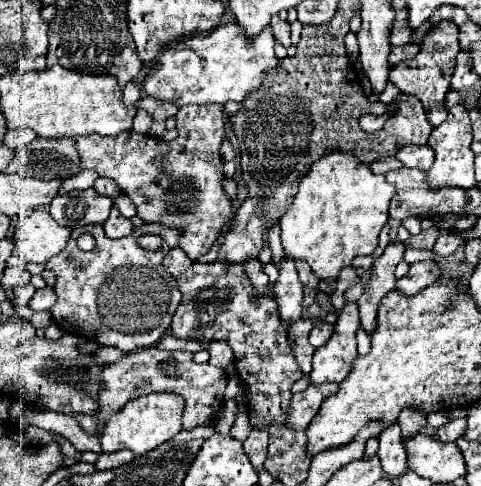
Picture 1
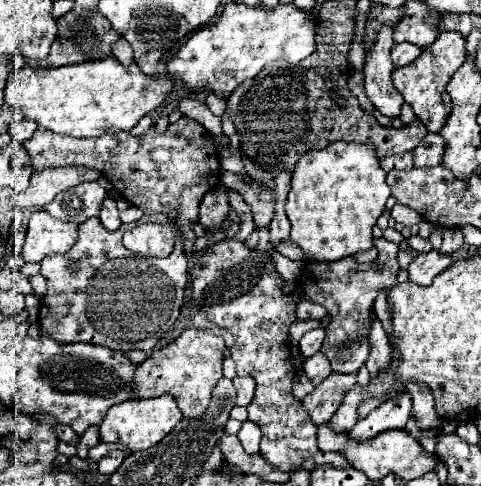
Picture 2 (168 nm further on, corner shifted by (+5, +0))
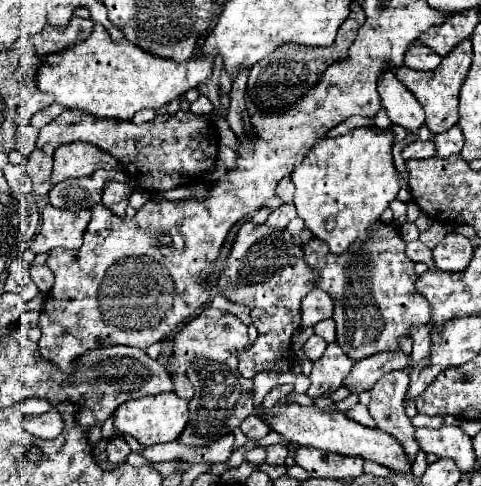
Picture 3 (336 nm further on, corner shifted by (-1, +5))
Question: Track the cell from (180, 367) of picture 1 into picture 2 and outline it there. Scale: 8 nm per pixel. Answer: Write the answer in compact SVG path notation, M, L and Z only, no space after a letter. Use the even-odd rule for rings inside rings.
M190 325L170 345L152 351L142 365L136 365L136 395L140 399L172 395L184 417L200 417L210 403L214 385L222 377L224 347L226 345L222 337L200 331L196 325Z

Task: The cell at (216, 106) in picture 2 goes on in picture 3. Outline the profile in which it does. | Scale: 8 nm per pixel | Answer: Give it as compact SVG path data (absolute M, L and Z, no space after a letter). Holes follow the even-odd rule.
M200 96L196 102L192 102L192 106L190 106L190 112L194 112L194 114L198 114L198 116L202 116L202 114L208 114L208 112L212 112L214 110L214 104L206 98L206 96Z

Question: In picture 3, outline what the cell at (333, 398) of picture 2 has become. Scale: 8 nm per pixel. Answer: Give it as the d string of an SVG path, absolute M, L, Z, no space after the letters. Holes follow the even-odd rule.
M378 352L366 360L358 360L354 368L350 370L350 376L346 376L344 388L352 394L360 394L364 390L370 390L374 382L392 370L402 370L404 366L412 366L412 360L408 354L396 352Z

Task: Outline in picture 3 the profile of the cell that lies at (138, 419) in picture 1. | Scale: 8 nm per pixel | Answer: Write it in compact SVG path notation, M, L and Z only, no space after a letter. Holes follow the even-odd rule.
M174 392L130 400L130 404L120 404L114 412L114 428L122 434L136 438L142 446L176 440L182 434L186 422L188 422L188 402L184 398L178 398Z

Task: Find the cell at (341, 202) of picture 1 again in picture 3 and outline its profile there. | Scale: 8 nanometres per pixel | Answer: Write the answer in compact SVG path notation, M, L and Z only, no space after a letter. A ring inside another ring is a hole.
M356 128L344 136L318 140L308 150L306 158L296 164L296 168L292 172L292 182L296 186L294 206L298 210L298 216L304 220L306 228L312 232L312 236L318 236L320 240L324 240L328 244L330 252L342 254L354 242L368 240L370 226L380 218L380 214L396 198L400 184L398 184L398 178L394 172L394 162L392 162L392 142L394 142L392 132L376 134L370 128Z

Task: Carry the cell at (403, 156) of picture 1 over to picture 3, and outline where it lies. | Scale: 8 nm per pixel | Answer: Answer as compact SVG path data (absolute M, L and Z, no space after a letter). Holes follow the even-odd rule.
M452 126L446 132L434 134L432 138L434 138L434 144L436 144L436 156L438 158L446 158L446 156L458 154L462 150L462 144L464 144L464 136L462 136L458 126Z

